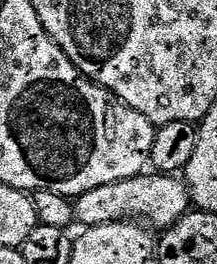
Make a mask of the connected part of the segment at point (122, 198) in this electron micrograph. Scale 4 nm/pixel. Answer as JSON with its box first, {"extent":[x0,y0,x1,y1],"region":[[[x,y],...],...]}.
{"extent":[73,173,192,229],"region":[[[151,173],[85,193],[74,200],[73,206],[76,220],[83,222],[86,228],[102,223],[146,221],[152,228],[170,229],[188,213],[192,203],[191,193],[182,178],[171,173]]]}

